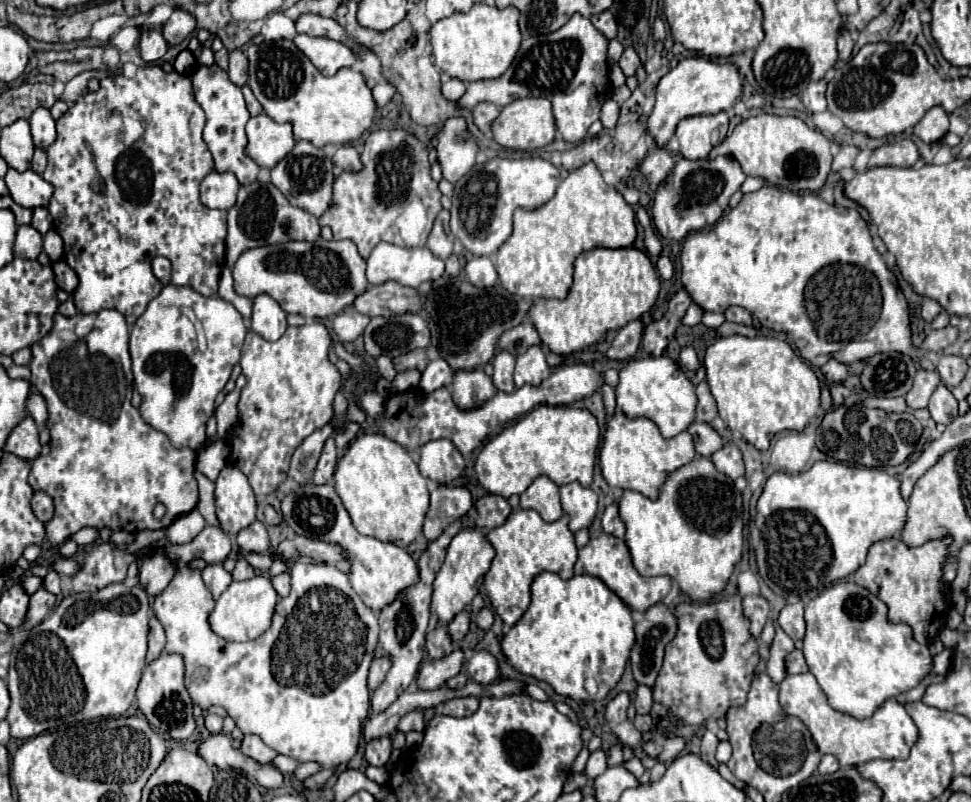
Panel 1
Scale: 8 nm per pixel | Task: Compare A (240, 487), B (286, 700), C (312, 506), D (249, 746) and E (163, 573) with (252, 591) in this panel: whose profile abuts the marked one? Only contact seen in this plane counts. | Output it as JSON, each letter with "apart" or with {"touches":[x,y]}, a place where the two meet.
{"A":"apart","B":{"touches":[234,640]},"C":"apart","D":"apart","E":"apart"}

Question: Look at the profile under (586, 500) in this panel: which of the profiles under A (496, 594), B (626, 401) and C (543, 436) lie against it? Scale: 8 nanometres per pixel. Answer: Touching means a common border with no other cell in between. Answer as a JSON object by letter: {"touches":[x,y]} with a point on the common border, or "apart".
{"A":{"touches":[568,524]},"B":"apart","C":{"touches":[572,482]}}

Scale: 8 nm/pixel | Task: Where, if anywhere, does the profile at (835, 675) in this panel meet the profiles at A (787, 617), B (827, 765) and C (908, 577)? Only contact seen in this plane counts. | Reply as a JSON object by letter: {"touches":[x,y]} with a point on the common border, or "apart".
{"A":{"touches":[805,621]},"B":"apart","C":{"touches":[887,611]}}

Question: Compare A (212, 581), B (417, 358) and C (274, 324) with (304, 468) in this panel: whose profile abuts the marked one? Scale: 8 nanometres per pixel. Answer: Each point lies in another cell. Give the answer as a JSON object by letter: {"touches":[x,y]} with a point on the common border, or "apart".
{"A":"apart","B":"apart","C":"apart"}

